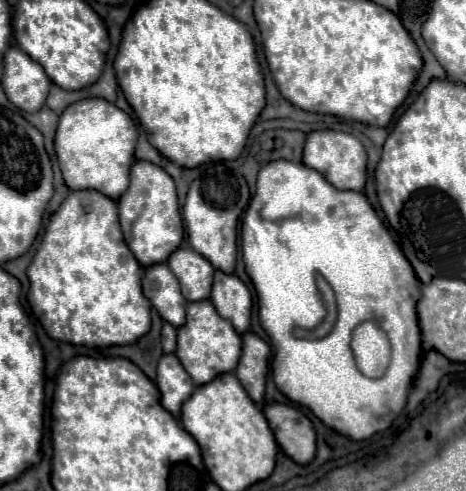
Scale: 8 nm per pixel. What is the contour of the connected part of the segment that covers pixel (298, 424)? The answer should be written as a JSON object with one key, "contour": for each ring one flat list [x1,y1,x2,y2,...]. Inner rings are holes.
{"contour":[[277,402,265,406,263,412,283,452,297,464,311,462,315,456,315,430,311,420,301,410]]}

